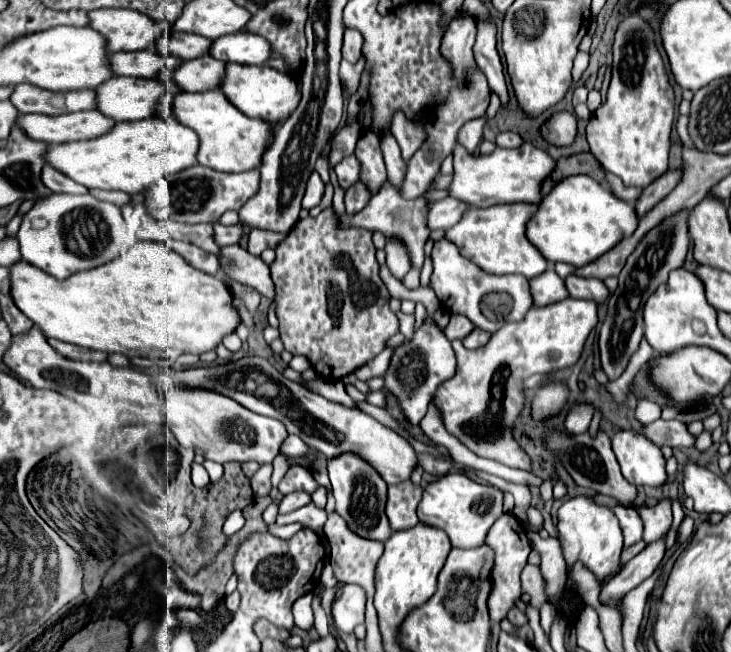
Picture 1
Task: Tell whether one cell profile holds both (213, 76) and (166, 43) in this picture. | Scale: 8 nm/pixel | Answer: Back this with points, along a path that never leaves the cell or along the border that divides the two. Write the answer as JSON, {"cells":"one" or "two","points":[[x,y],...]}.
{"cells":"two","points":[[184,61],[199,59],[201,56],[210,55]]}

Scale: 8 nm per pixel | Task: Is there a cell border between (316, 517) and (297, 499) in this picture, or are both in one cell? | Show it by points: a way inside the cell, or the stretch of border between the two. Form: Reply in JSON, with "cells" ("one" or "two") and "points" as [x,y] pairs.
{"cells":"two","points":[[279,513],[291,513],[292,511],[301,509],[303,506],[306,506],[307,504],[310,504],[312,502]]}

